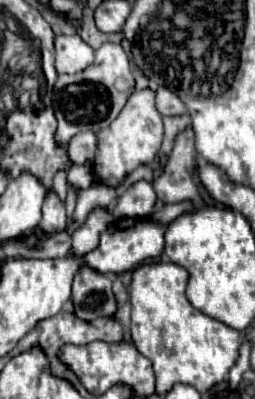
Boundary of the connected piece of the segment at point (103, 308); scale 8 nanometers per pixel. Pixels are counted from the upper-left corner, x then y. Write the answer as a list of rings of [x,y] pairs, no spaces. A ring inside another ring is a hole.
[[[83,265],[73,279],[71,301],[75,305],[75,315],[85,321],[95,321],[97,317],[113,317],[117,313],[111,279],[87,265]]]

